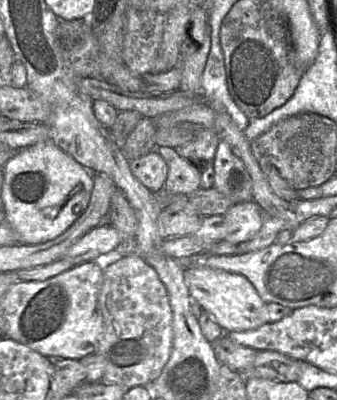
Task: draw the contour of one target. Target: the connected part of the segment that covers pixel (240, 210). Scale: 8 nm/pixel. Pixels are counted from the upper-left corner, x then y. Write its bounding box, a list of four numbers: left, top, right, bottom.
[225,200,265,245]

